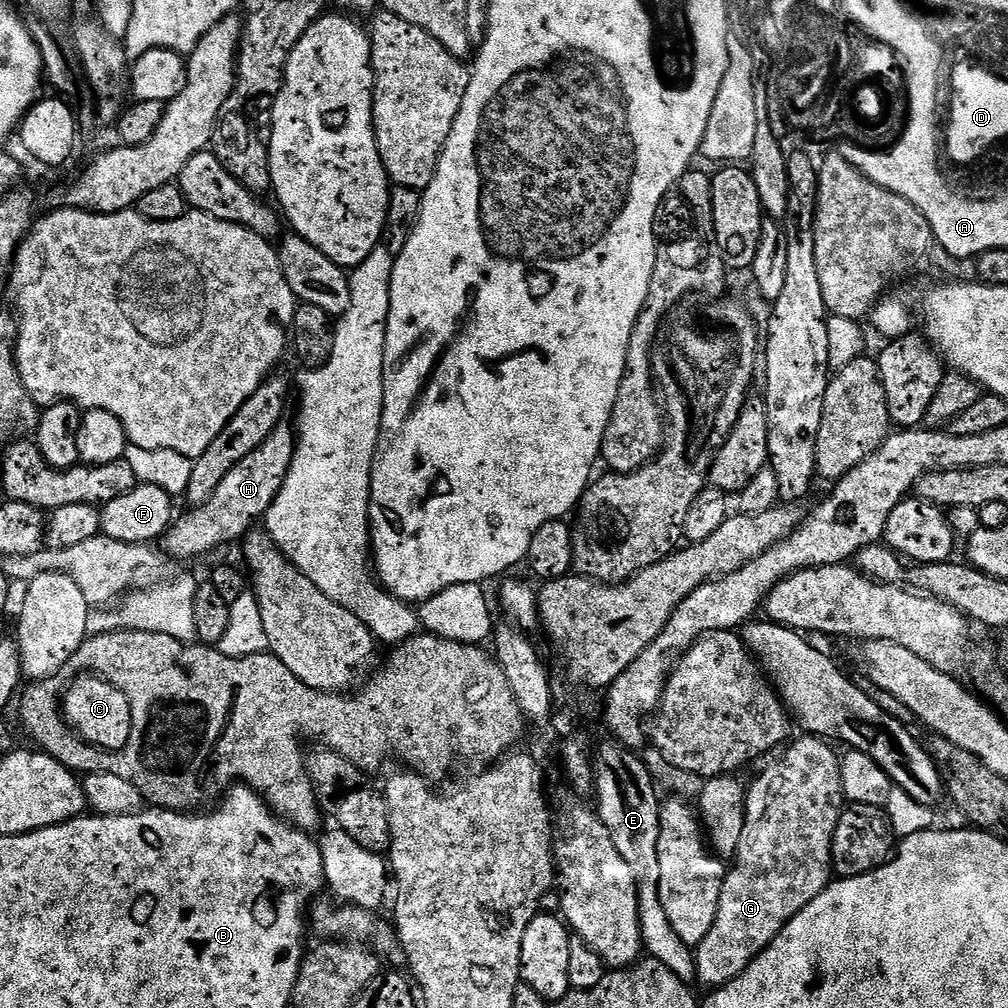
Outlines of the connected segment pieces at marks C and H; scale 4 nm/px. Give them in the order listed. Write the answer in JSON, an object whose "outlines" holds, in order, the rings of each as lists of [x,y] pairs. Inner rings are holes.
{"outlines":[[[[80,674],[62,696],[62,715],[64,723],[85,745],[96,750],[120,752],[130,738],[131,703],[122,690],[100,677]]],[[[282,422],[270,438],[258,446],[222,482],[204,504],[197,504],[185,516],[177,515],[168,525],[162,537],[162,551],[165,556],[176,560],[192,560],[214,548],[220,548],[231,540],[239,541],[253,529],[256,519],[267,517],[268,508],[274,502],[284,485],[284,478],[290,468],[293,452],[296,449],[296,438],[291,423]]]]}

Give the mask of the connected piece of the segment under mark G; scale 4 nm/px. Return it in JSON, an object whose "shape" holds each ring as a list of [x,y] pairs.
{"shape":[[[811,734],[801,735],[801,740],[793,739],[791,743],[783,749],[784,757],[777,764],[772,764],[756,781],[746,788],[744,798],[744,825],[742,826],[742,838],[738,842],[738,850],[734,854],[736,865],[727,869],[724,882],[720,886],[720,901],[716,910],[716,917],[710,926],[710,930],[706,934],[706,938],[702,938],[702,942],[695,945],[694,955],[696,958],[696,975],[699,983],[712,984],[711,986],[723,986],[732,980],[735,976],[740,976],[748,969],[748,965],[771,944],[775,936],[784,929],[784,925],[789,920],[793,920],[800,911],[810,903],[814,898],[818,898],[818,894],[822,894],[822,890],[828,887],[833,879],[832,870],[832,839],[834,838],[834,830],[838,826],[838,818],[846,807],[844,798],[844,787],[842,786],[842,778],[840,777],[840,761],[841,757],[836,756],[836,752],[831,748],[827,739]]]}

